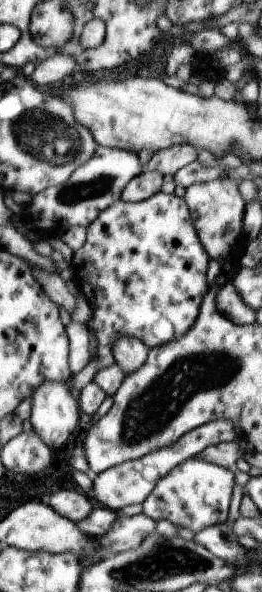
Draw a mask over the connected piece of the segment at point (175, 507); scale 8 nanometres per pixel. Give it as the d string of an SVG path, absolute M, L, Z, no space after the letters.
M196 458L188 459L159 480L143 502L143 513L152 520L170 521L196 534L227 522L234 485L234 473L230 469Z

